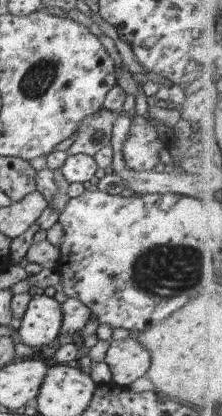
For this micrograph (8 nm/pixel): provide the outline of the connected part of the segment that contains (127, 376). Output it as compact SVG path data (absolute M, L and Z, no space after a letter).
M128 337L110 342L104 362L109 366L111 383L127 388L149 369L150 353L136 339Z

